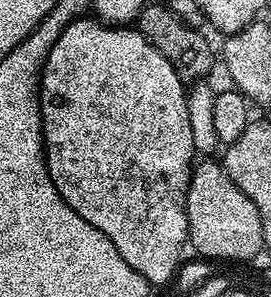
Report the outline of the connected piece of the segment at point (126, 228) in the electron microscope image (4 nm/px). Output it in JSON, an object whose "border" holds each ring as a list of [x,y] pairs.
{"border":[[[85,17],[85,18],[83,18],[83,19],[76,19],[76,20],[75,20],[75,21],[74,21],[74,22],[73,22],[73,23],[71,23],[71,24],[70,24],[70,25],[66,25],[66,29],[62,29],[62,33],[61,33],[61,34],[60,34],[60,36],[59,36],[59,37],[58,37],[58,41],[54,41],[54,49],[50,49],[50,50],[49,50],[49,51],[48,51],[48,56],[46,56],[46,58],[44,58],[44,67],[43,67],[43,68],[42,68],[42,70],[41,70],[41,71],[40,71],[40,86],[39,86],[39,88],[38,88],[38,90],[39,90],[39,93],[40,93],[40,120],[41,120],[41,121],[42,121],[42,133],[43,133],[43,134],[44,134],[44,160],[45,160],[45,161],[46,161],[46,165],[47,165],[47,166],[48,166],[48,176],[49,176],[49,177],[50,177],[50,181],[54,181],[54,189],[58,189],[58,193],[59,193],[59,194],[60,194],[60,196],[61,196],[61,197],[62,197],[62,201],[66,201],[66,205],[70,205],[70,209],[74,209],[74,213],[78,213],[78,217],[82,217],[82,218],[84,218],[84,220],[86,220],[86,221],[90,221],[90,225],[94,225],[94,229],[98,229],[98,230],[99,230],[99,231],[101,231],[101,232],[102,232],[102,233],[106,233],[106,237],[110,237],[110,241],[114,241],[114,249],[118,249],[118,253],[119,253],[119,254],[120,254],[120,255],[121,255],[121,256],[122,256],[122,257],[126,257],[126,265],[130,265],[130,267],[134,267],[134,268],[136,268],[136,269],[139,269],[139,270],[140,270],[140,272],[141,272],[141,273],[143,273],[143,274],[144,274],[144,275],[148,275],[148,280],[150,280],[150,281],[164,281],[164,280],[166,280],[166,279],[168,279],[168,275],[172,275],[172,267],[176,267],[176,264],[177,264],[177,263],[179,263],[179,262],[181,262],[181,261],[182,261],[182,256],[183,256],[183,255],[184,255],[184,254],[182,254],[182,253],[183,253],[183,251],[184,251],[184,247],[185,247],[185,251],[186,251],[186,244],[187,244],[187,243],[188,243],[188,218],[187,218],[187,217],[186,217],[186,193],[187,193],[187,192],[188,192],[188,186],[189,186],[189,185],[190,185],[190,177],[191,177],[191,176],[192,176],[192,168],[193,168],[193,166],[194,166],[194,158],[193,158],[193,159],[192,159],[192,150],[194,150],[194,149],[195,149],[195,147],[196,147],[196,139],[195,139],[195,137],[194,137],[194,136],[192,136],[192,115],[191,115],[191,113],[190,113],[190,112],[188,112],[188,95],[187,95],[187,93],[186,93],[186,92],[184,92],[184,87],[186,87],[186,83],[185,83],[185,80],[183,80],[183,79],[181,79],[181,78],[180,78],[180,74],[178,74],[178,73],[177,73],[177,71],[176,71],[176,70],[175,70],[175,69],[174,69],[174,65],[170,65],[170,61],[166,61],[166,57],[162,57],[162,53],[158,53],[158,49],[154,49],[154,45],[150,45],[150,41],[146,41],[146,37],[142,37],[142,33],[141,33],[141,32],[140,32],[140,31],[139,31],[139,29],[133,29],[133,28],[132,28],[132,27],[131,27],[131,26],[128,26],[128,25],[123,25],[123,26],[113,26],[113,25],[109,25],[109,24],[107,24],[107,23],[105,23],[105,22],[101,22],[101,21],[100,21],[100,19],[98,19],[98,18],[96,18],[96,17]]]}

